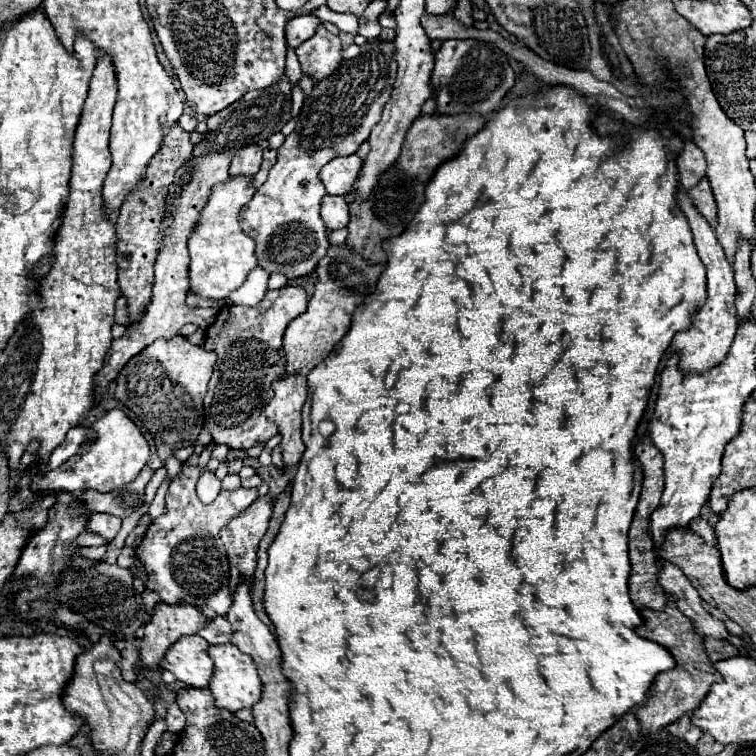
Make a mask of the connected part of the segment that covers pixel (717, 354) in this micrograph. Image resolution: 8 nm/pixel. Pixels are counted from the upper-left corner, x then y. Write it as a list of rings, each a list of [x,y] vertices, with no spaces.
[[[679,186],[677,192],[677,204],[681,208],[681,212],[687,216],[691,232],[693,232],[693,240],[699,252],[699,258],[703,260],[705,268],[707,268],[707,300],[699,306],[699,310],[693,314],[693,322],[687,330],[679,332],[673,338],[673,350],[681,354],[681,370],[683,372],[705,372],[713,366],[717,366],[723,356],[729,352],[729,346],[733,344],[735,338],[735,330],[737,330],[737,314],[735,314],[735,280],[733,280],[733,266],[727,262],[725,252],[721,248],[721,244],[717,242],[715,230],[709,226],[709,222],[697,212],[697,208],[693,206],[691,198],[685,194],[685,190]]]

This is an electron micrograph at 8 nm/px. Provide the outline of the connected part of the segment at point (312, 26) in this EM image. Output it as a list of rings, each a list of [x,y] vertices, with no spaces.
[[[307,14],[307,16],[297,16],[287,22],[285,26],[285,40],[289,48],[297,48],[305,40],[309,40],[319,26],[319,18]]]

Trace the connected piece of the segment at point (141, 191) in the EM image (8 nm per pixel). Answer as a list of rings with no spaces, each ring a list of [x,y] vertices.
[[[173,124],[159,146],[159,152],[147,164],[141,182],[127,194],[125,202],[121,204],[117,216],[117,236],[119,236],[117,264],[119,264],[119,286],[123,296],[129,300],[131,324],[135,324],[143,316],[143,310],[137,308],[135,304],[145,308],[147,302],[151,300],[153,270],[155,270],[155,260],[159,254],[157,252],[159,238],[161,238],[159,232],[161,232],[161,222],[167,216],[165,200],[169,196],[169,186],[175,182],[177,168],[181,168],[191,156],[193,156],[193,144],[189,140],[189,132],[185,132],[179,124]]]

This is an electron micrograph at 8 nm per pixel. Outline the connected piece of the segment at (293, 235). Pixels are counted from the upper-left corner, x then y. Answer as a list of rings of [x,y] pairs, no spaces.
[[[367,40],[361,46],[361,54],[353,60],[341,62],[341,66],[327,78],[315,84],[311,94],[305,98],[301,112],[297,116],[295,130],[287,136],[285,144],[277,150],[277,162],[269,170],[267,182],[257,188],[255,196],[243,206],[241,210],[241,228],[257,242],[257,258],[259,266],[267,272],[281,272],[287,278],[297,278],[311,274],[317,262],[325,256],[329,248],[327,228],[319,216],[321,198],[325,196],[325,186],[319,178],[321,168],[337,156],[351,156],[359,150],[359,146],[369,140],[371,128],[381,120],[383,106],[391,98],[391,90],[397,76],[397,62],[395,62],[395,44],[389,40]]]

